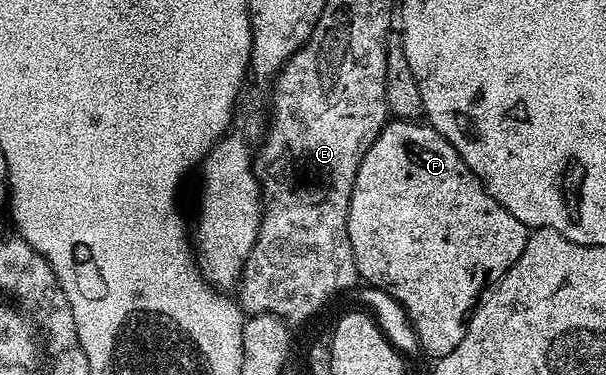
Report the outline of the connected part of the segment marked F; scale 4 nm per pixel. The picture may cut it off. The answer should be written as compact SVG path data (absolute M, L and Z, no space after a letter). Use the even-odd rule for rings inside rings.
M398 118L392 119L383 127L381 134L377 134L373 146L369 146L365 158L361 158L361 166L357 170L357 178L349 202L347 229L349 230L349 246L353 250L353 258L359 271L358 279L365 280L363 282L370 287L380 288L387 292L404 308L415 328L420 349L424 353L427 351L431 358L438 358L457 350L457 342L461 342L467 329L468 317L475 305L478 304L479 297L488 287L487 275L491 275L491 278L503 276L509 270L509 266L513 266L513 262L517 262L517 258L521 258L521 250L525 250L525 242L529 235L527 225L521 223L517 218L513 218L513 214L509 214L509 210L505 210L505 206L501 206L501 202L497 202L497 198L493 198L483 189L483 183L477 178L477 174L473 174L473 170L469 170L469 166L465 166L461 154L457 154L457 150L453 150L451 143L445 138L441 138L441 134L437 134L435 128L426 122Z

